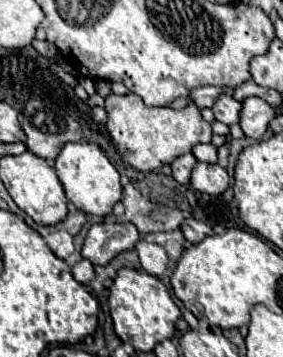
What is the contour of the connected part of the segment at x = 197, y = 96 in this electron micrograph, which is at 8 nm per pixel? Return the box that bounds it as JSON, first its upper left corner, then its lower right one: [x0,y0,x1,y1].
[188,87,224,109]

